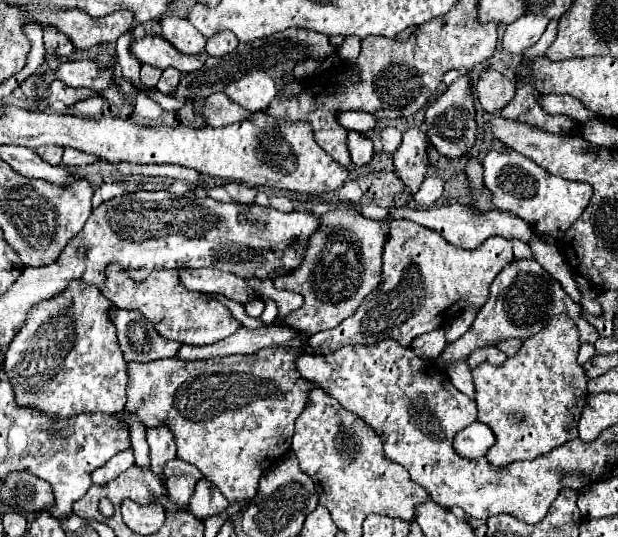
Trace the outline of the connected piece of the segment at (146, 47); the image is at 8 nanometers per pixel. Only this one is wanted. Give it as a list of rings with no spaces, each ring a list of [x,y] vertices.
[[[146,36],[142,40],[134,40],[132,52],[144,64],[150,64],[150,66],[156,66],[162,70],[176,68],[180,72],[194,72],[194,70],[202,68],[202,64],[208,58],[208,52],[186,56],[186,54],[174,50],[174,46],[170,46],[170,42],[166,42],[160,36]]]

